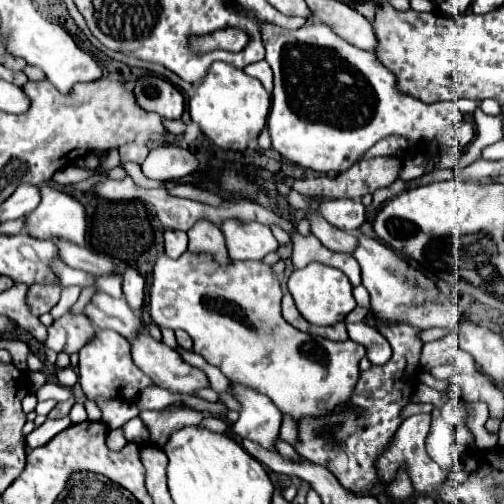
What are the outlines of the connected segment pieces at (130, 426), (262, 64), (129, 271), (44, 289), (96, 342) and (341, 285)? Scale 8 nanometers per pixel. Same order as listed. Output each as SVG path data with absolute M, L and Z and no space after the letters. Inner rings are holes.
M139 417L127 421L127 423L121 427L121 431L123 431L123 435L125 435L127 441L135 441L137 445L143 445L143 443L149 441L149 431L145 429L145 423L143 423Z
M259 61L259 63L253 63L253 65L247 65L243 69L247 75L259 79L263 83L263 87L271 93L273 91L273 73L269 69L269 63L267 61Z
M127 267L123 271L123 295L125 295L127 305L133 311L139 311L143 307L143 299L145 299L145 279L133 267Z
M31 285L27 289L27 305L33 315L43 315L49 313L53 305L59 301L61 287L59 285Z
M97 331L95 339L89 341L79 351L79 385L89 401L105 399L105 401L121 401L121 403L135 403L143 389L151 387L153 381L137 369L131 359L131 343L115 331Z
M313 263L307 265L303 269L295 269L293 275L289 277L289 293L295 299L295 305L299 309L299 313L313 325L335 325L339 321L343 321L347 317L347 313L351 313L355 309L355 299L353 299L353 287L349 283L349 279L333 267L321 265L321 263Z

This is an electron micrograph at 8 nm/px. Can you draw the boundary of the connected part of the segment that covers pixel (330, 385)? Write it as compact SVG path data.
M185 253L177 259L159 257L153 269L153 285L149 293L151 319L159 327L183 329L193 339L193 351L207 363L219 367L225 377L267 395L295 423L303 417L325 417L337 407L347 407L359 379L359 361L365 357L365 347L347 339L331 341L311 337L289 325L281 317L281 285L263 261L233 261L223 267L207 255Z

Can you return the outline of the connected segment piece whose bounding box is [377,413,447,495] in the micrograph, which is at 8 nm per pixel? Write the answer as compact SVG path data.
M429 413L413 415L413 417L409 417L401 423L401 427L397 429L397 437L391 441L389 449L377 459L377 469L379 469L381 483L393 481L399 467L407 467L409 477L413 481L413 487L421 495L431 495L435 491L435 487L445 481L445 477L447 477L445 471L435 461L431 461L427 451L425 451L425 437L429 433L429 425L431 425L431 415Z

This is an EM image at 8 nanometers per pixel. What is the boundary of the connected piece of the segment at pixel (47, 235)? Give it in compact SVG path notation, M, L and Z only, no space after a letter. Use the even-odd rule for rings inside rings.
M41 183L39 191L39 207L25 217L27 235L35 239L65 239L75 245L85 245L87 217L83 205L47 183Z

